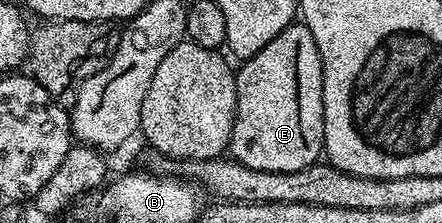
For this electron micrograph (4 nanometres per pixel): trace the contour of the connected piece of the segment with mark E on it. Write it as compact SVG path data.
M293 24L286 27L282 33L274 36L274 40L270 40L270 44L266 44L266 48L262 48L262 52L258 52L253 58L243 59L241 66L244 67L235 71L236 119L234 120L230 143L231 157L235 158L237 162L246 164L246 168L254 168L258 172L298 172L307 166L317 165L324 153L324 101L322 100L324 69L318 52L318 44L314 44L314 36L310 32L310 28L303 24Z

